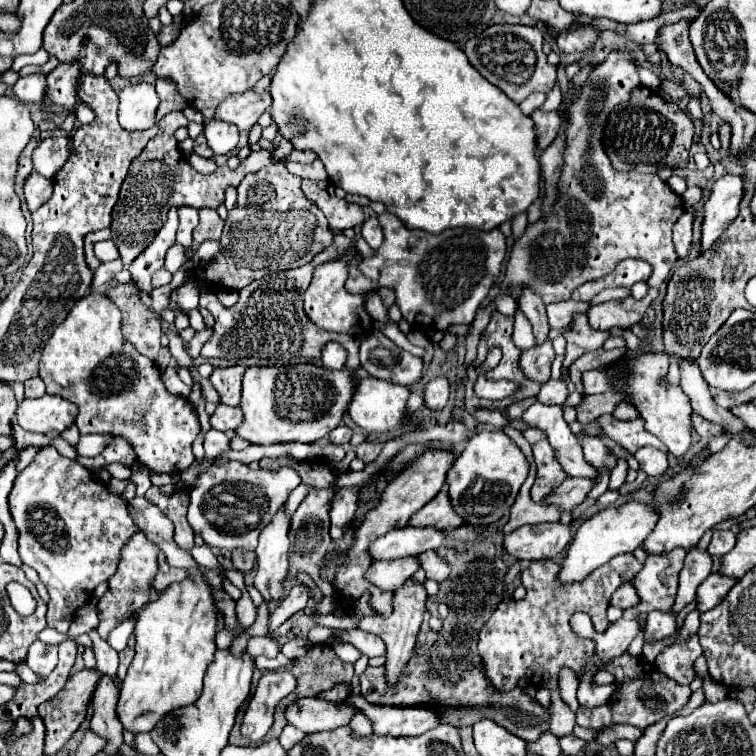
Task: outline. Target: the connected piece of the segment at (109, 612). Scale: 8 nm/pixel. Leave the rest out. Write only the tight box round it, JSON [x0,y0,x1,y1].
[98,531,158,641]

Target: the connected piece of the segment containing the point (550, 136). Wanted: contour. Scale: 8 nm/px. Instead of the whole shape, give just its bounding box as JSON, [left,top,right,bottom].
[530,109,562,151]

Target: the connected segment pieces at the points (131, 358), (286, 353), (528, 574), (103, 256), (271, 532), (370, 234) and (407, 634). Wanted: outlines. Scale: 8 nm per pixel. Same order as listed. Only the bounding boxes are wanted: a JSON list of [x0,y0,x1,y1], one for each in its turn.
[[38,293,200,473],[199,233,352,365],[478,553,642,737],[94,239,118,263],[254,509,290,603],[362,217,382,249],[360,581,426,683]]

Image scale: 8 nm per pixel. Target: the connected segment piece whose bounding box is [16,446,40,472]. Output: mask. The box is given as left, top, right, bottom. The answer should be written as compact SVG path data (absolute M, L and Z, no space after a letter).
M30 446L19 454L18 464L16 465L18 472L22 471L33 461L39 449L39 447Z

